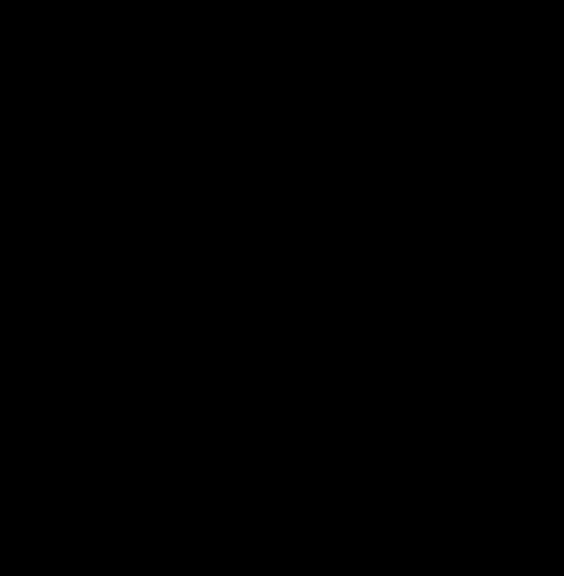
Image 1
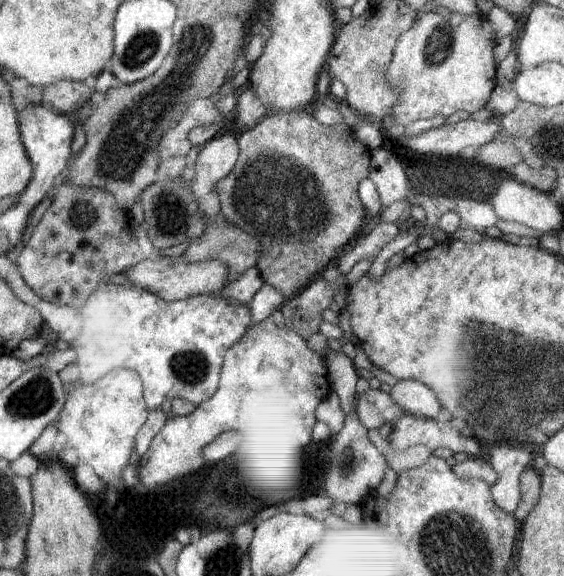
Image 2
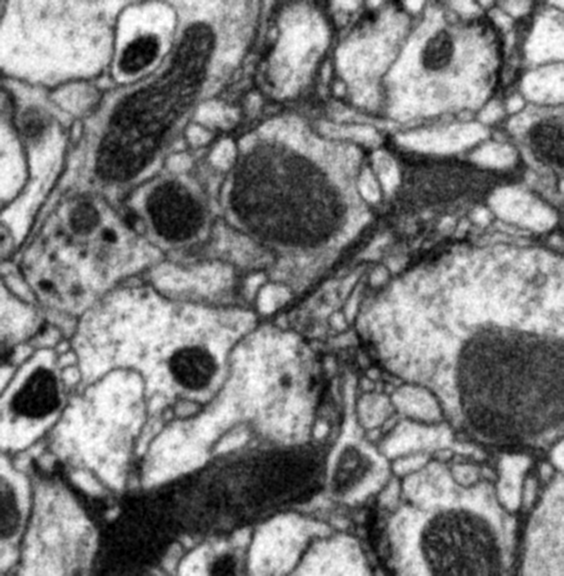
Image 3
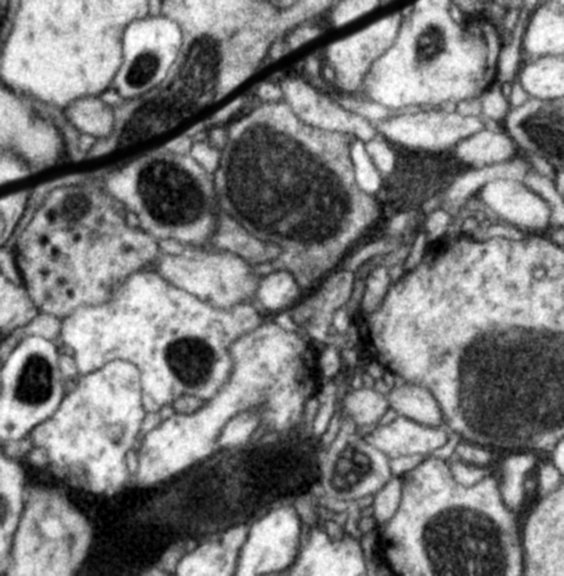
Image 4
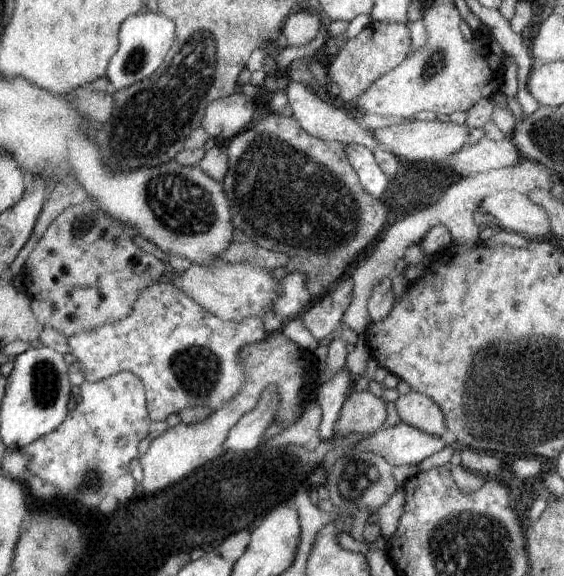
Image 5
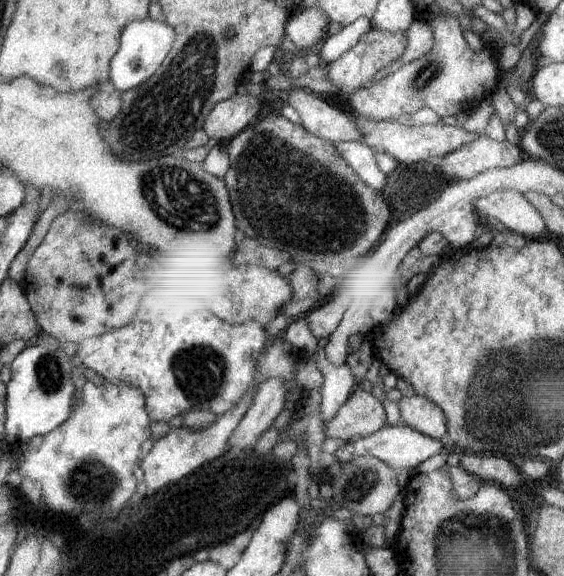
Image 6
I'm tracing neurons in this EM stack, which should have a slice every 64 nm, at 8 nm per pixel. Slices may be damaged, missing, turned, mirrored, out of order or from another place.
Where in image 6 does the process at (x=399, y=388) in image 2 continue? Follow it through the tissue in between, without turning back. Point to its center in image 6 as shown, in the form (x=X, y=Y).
(x=419, y=413)

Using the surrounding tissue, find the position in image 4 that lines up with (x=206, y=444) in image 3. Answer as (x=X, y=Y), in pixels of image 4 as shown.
(x=203, y=439)

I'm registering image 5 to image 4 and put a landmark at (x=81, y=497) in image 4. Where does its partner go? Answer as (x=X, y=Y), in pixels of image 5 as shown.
(x=85, y=505)

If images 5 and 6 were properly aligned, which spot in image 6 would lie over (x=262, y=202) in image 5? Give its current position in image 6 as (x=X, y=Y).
(x=262, y=202)

